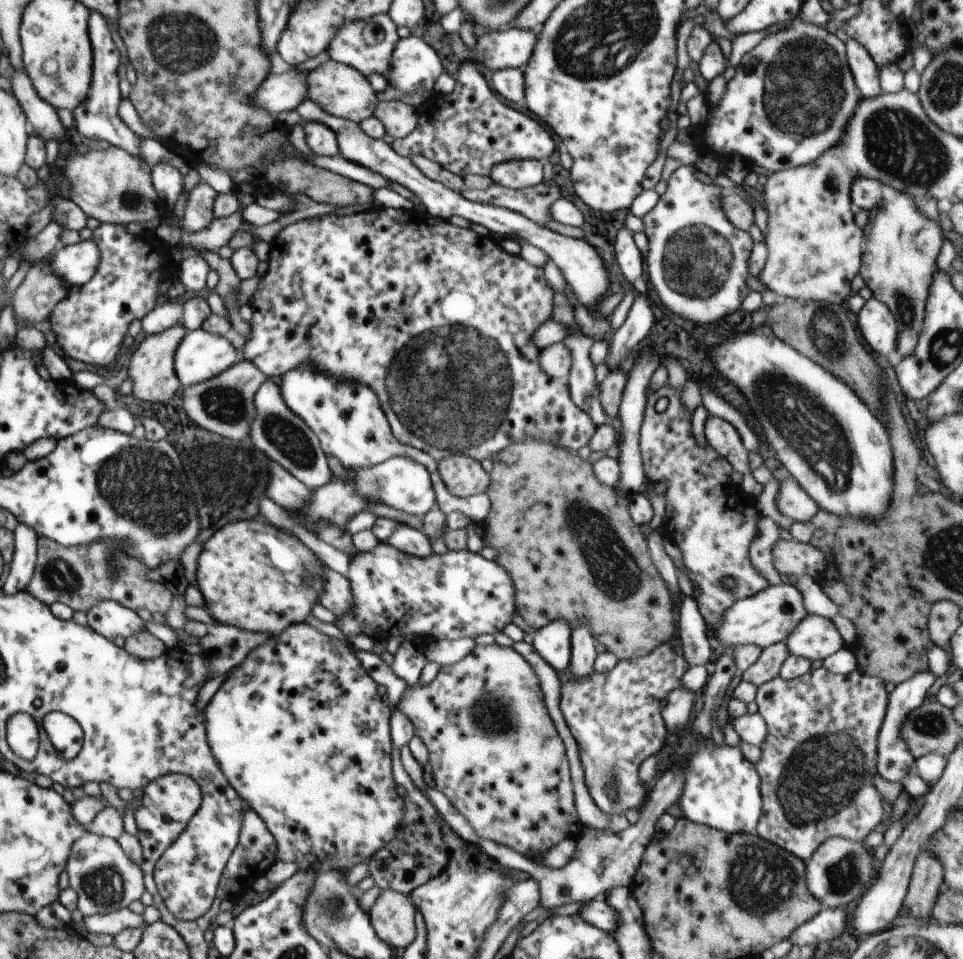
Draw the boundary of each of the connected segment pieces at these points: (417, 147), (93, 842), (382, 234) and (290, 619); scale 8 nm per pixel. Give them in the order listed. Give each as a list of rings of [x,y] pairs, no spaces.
[[[472,61],[464,62],[460,66],[456,86],[452,93],[441,94],[432,92],[416,108],[416,112],[418,115],[418,126],[406,138],[394,139],[391,144],[394,152],[403,157],[421,154],[422,156],[426,156],[428,160],[432,160],[434,164],[438,164],[441,168],[450,170],[450,172],[458,174],[461,177],[468,176],[468,174],[489,176],[490,170],[496,164],[506,162],[506,160],[532,159],[546,161],[557,150],[556,148],[561,148],[557,139],[544,126],[541,126],[530,118],[530,116],[520,112],[520,110],[516,110],[512,106],[506,106],[492,92],[492,88],[488,86],[488,82],[486,82],[484,76],[480,74],[478,66]]]
[[[84,831],[84,836],[75,842],[67,867],[69,887],[77,894],[77,909],[89,920],[92,916],[113,913],[134,901],[143,898],[146,888],[146,874],[131,859],[117,839]]]
[[[373,207],[347,216],[321,215],[309,217],[286,226],[269,242],[272,266],[262,275],[260,283],[249,300],[254,311],[249,321],[252,334],[240,354],[246,361],[253,361],[267,376],[282,376],[300,364],[312,364],[318,372],[368,384],[380,399],[380,406],[389,422],[392,434],[402,444],[430,453],[434,460],[442,460],[448,453],[463,453],[470,446],[478,446],[479,462],[492,459],[492,454],[502,452],[510,444],[526,438],[548,440],[558,448],[579,450],[588,446],[597,426],[590,416],[572,402],[566,381],[550,378],[540,368],[540,352],[532,342],[538,326],[552,319],[554,291],[544,277],[543,268],[528,264],[520,255],[508,254],[500,241],[491,236],[482,237],[472,229],[452,225],[446,219],[434,218],[427,212]]]
[[[240,520],[240,522],[234,522],[234,524],[222,526],[220,530],[216,530],[216,532],[212,534],[212,538],[204,544],[204,548],[202,548],[201,552],[202,554],[198,557],[196,571],[196,580],[199,586],[198,590],[200,590],[204,598],[204,610],[216,620],[218,625],[233,626],[240,628],[240,630],[247,630],[248,632],[278,635],[285,628],[288,628],[288,626],[292,626],[292,624],[305,622],[306,617],[313,611],[314,604],[318,602],[322,590],[324,590],[324,568],[326,566],[320,558],[318,558],[316,554],[297,537],[294,538],[291,532],[282,532],[282,530],[278,530],[278,527],[274,525],[270,526],[270,524],[260,522],[260,520]]]

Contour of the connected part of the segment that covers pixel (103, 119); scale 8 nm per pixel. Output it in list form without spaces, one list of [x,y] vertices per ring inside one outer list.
[[[92,11],[92,18],[88,19],[88,29],[90,30],[91,46],[94,49],[94,71],[92,74],[91,90],[88,92],[87,100],[84,100],[80,107],[72,110],[74,118],[73,132],[78,137],[100,138],[106,140],[108,144],[118,148],[124,148],[132,156],[140,155],[140,137],[134,134],[118,116],[120,108],[121,94],[118,67],[122,63],[120,51],[116,49],[116,44],[106,19],[99,13]]]

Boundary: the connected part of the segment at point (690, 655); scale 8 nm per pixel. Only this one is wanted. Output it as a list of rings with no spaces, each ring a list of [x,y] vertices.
[[[685,596],[680,607],[678,641],[684,652],[684,660],[690,667],[704,665],[712,656],[706,624],[695,597]]]

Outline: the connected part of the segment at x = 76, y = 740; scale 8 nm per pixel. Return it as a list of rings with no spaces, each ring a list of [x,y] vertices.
[[[60,711],[51,712],[43,720],[42,727],[47,732],[58,753],[64,753],[72,760],[82,748],[84,733],[77,720]]]

